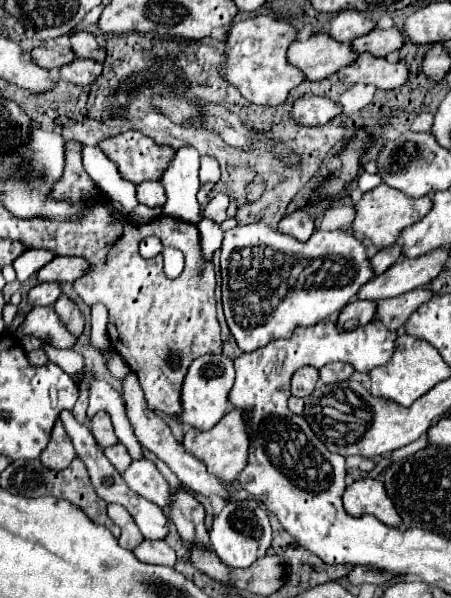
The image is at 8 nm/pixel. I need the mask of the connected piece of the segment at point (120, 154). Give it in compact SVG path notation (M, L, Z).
M124 132L100 142L100 150L118 164L122 178L136 184L160 180L164 168L174 158L168 146L158 146L142 132Z

